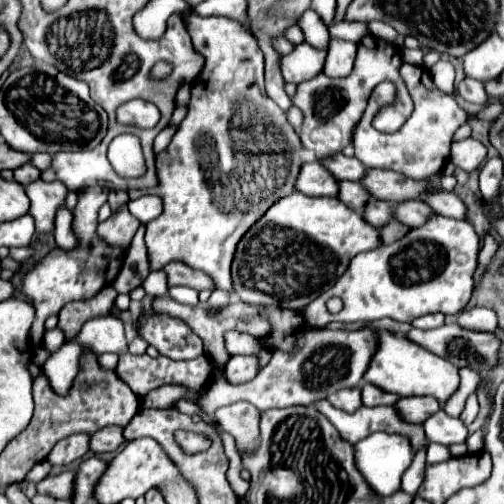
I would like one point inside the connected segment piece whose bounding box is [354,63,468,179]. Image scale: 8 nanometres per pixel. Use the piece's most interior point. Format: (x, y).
(421, 148)

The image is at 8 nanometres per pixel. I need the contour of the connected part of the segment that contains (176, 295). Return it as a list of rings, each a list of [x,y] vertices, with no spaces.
[[[170,287],[168,295],[172,299],[176,299],[178,303],[184,303],[184,305],[196,305],[198,303],[198,291],[192,287]]]

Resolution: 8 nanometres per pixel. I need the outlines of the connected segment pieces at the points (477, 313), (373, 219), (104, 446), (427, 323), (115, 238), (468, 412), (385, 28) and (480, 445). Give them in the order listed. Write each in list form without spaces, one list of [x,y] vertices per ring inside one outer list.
[[[488,308],[464,309],[458,315],[458,323],[466,329],[478,329],[478,331],[494,333],[498,327],[498,317],[492,309]]]
[[[370,199],[366,209],[364,209],[364,219],[374,225],[374,227],[384,227],[390,219],[392,219],[392,205],[386,201],[378,201],[378,199]]]
[[[104,427],[98,433],[94,433],[90,437],[90,451],[92,453],[106,453],[106,451],[114,451],[116,447],[120,447],[124,443],[124,435],[122,435],[122,427]]]
[[[442,313],[422,315],[416,321],[412,321],[412,327],[418,327],[418,329],[434,329],[434,327],[440,327],[440,325],[444,325],[444,315]]]
[[[123,207],[118,213],[112,214],[106,221],[97,226],[97,234],[112,247],[128,249],[132,243],[132,237],[138,229],[140,221],[130,215],[130,211]]]
[[[472,393],[472,395],[468,397],[468,401],[466,401],[464,411],[460,413],[460,419],[462,419],[464,425],[470,425],[470,423],[476,419],[476,415],[478,415],[478,399],[476,399],[476,395]]]
[[[372,21],[372,23],[368,23],[368,29],[370,29],[372,35],[376,35],[376,37],[380,37],[380,39],[386,39],[386,41],[390,41],[390,43],[394,43],[396,37],[398,37],[396,29],[392,29],[390,25],[384,25],[382,21],[378,21],[378,23]]]
[[[476,431],[474,435],[470,435],[470,437],[468,437],[466,445],[468,445],[468,453],[482,451],[482,449],[484,449],[484,433],[482,433],[482,431]]]

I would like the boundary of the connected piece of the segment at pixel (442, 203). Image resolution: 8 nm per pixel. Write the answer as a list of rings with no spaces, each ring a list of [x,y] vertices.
[[[426,193],[420,201],[432,205],[432,209],[444,217],[452,217],[452,219],[466,219],[466,205],[460,201],[460,197],[456,197],[456,193]]]

